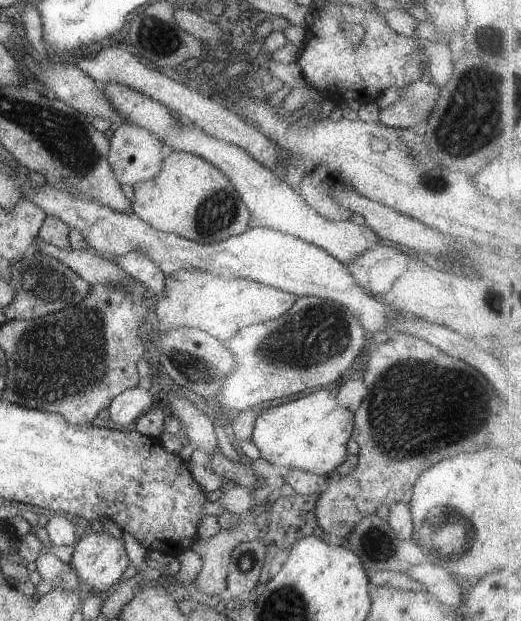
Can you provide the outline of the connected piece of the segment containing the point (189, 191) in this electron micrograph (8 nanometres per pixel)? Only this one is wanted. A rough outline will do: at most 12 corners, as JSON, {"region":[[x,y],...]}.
{"region":[[171,151],[133,185],[132,213],[200,244],[243,233],[250,211],[202,157]]}

